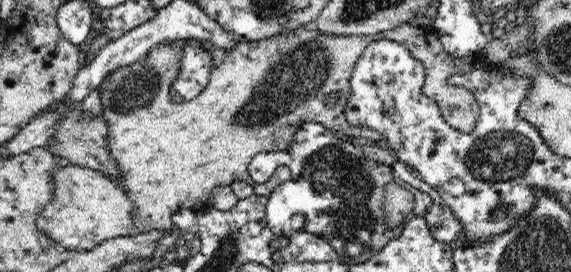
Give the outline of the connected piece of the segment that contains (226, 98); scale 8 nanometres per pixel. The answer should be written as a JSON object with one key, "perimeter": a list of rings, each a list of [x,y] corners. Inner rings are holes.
{"perimeter":[[[313,26],[301,27],[299,30],[292,31],[291,34],[277,35],[276,38],[261,39],[261,40],[248,40],[248,41],[236,41],[236,45],[225,51],[219,46],[213,45],[209,41],[202,41],[204,48],[208,49],[208,52],[212,53],[212,71],[206,87],[197,95],[197,98],[188,100],[184,103],[178,103],[171,99],[170,86],[173,84],[173,80],[177,78],[178,69],[181,68],[181,52],[185,48],[185,42],[191,39],[177,39],[172,42],[161,41],[159,44],[153,45],[146,54],[139,60],[128,64],[127,66],[119,67],[114,73],[108,74],[101,84],[96,88],[101,95],[101,102],[103,105],[102,116],[107,123],[108,130],[106,136],[107,148],[109,148],[109,155],[115,156],[113,160],[117,160],[117,174],[109,174],[109,176],[117,176],[117,180],[109,180],[107,176],[103,176],[103,172],[97,172],[99,169],[85,168],[84,165],[77,165],[67,162],[67,164],[61,164],[60,168],[50,173],[51,181],[53,181],[53,200],[49,204],[45,204],[45,208],[41,208],[41,212],[37,212],[37,218],[35,218],[34,226],[37,230],[43,231],[47,237],[50,238],[50,243],[57,246],[59,249],[72,249],[74,252],[78,251],[90,251],[95,248],[100,242],[114,239],[117,237],[124,237],[127,235],[148,233],[156,230],[167,231],[170,229],[171,216],[179,212],[181,208],[190,208],[197,210],[204,208],[209,204],[211,193],[215,187],[229,186],[232,182],[243,181],[253,187],[253,192],[257,195],[268,198],[273,190],[284,181],[292,180],[292,172],[287,165],[281,165],[277,170],[273,171],[271,178],[268,182],[263,184],[257,184],[251,176],[249,176],[248,166],[255,155],[264,154],[269,151],[283,151],[289,149],[294,142],[293,134],[299,130],[305,122],[317,122],[322,124],[325,128],[328,128],[336,135],[348,139],[350,136],[362,136],[363,138],[369,138],[372,141],[383,141],[381,133],[373,131],[364,127],[354,127],[344,115],[344,108],[347,104],[347,99],[350,95],[350,78],[352,77],[352,70],[355,68],[357,61],[361,58],[363,51],[372,43],[377,40],[377,34],[375,36],[369,35],[351,35],[351,36],[333,36],[321,33],[317,31],[317,28]],[[327,94],[336,94],[338,102],[327,103],[325,98]]]}

